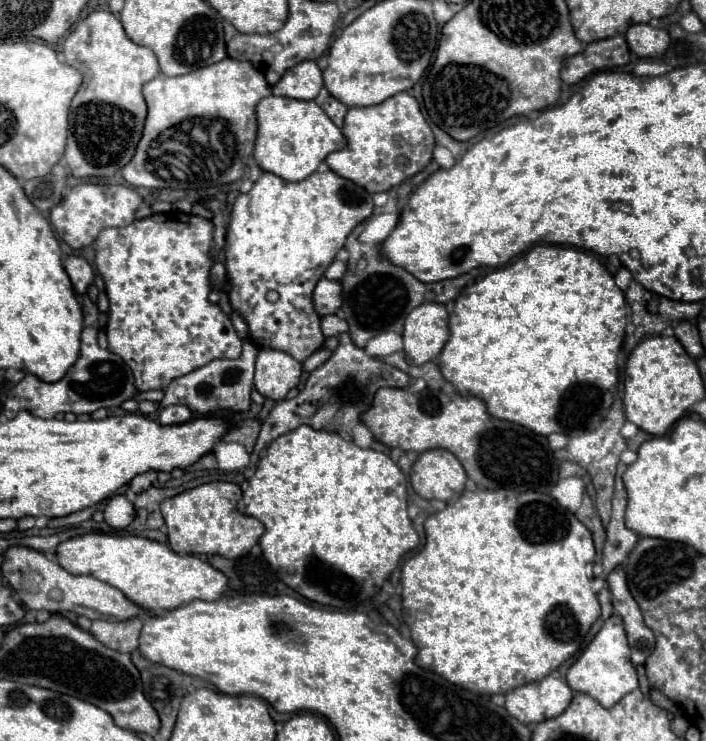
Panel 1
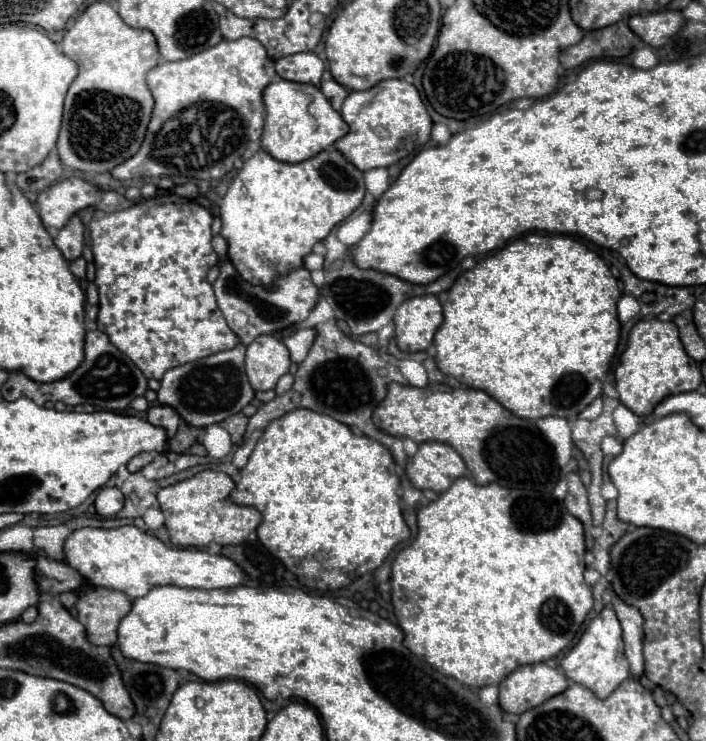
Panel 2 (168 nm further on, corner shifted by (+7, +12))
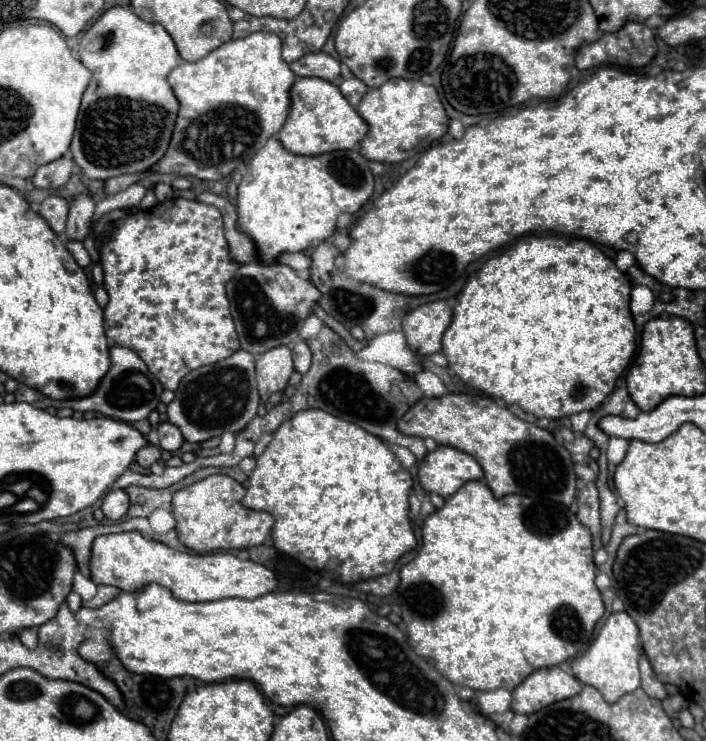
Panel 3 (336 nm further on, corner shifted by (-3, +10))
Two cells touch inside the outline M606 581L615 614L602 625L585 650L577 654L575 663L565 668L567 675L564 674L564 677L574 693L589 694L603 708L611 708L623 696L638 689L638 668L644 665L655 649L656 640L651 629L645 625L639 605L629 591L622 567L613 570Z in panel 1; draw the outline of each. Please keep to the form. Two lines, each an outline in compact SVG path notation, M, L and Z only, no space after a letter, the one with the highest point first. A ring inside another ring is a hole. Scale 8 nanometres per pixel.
M622 567L613 570L606 581L609 584L614 613L623 620L631 662L639 668L655 649L655 636L645 625L639 605L627 586L626 574Z
M619 615L611 617L602 625L599 633L591 640L585 650L577 654L577 660L571 666L565 668L567 675L564 677L574 693L589 694L597 700L603 708L611 708L623 696L638 689L638 668L631 662L631 652L628 646L623 620Z

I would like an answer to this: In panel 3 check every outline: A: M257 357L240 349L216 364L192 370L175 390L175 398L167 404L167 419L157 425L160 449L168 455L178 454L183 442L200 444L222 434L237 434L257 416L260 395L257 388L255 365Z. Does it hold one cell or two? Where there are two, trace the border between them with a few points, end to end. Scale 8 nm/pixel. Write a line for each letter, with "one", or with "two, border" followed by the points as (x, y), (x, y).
A: two, border (166, 420), (179, 429), (184, 440)

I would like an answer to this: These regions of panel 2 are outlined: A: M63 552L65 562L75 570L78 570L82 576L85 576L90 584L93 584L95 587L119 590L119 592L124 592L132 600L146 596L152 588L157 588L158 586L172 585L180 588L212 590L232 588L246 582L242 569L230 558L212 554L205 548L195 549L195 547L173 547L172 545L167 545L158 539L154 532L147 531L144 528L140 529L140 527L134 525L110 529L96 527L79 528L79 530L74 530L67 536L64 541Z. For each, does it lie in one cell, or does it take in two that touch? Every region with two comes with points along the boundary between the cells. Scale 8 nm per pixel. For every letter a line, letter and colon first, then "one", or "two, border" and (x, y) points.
A: one

